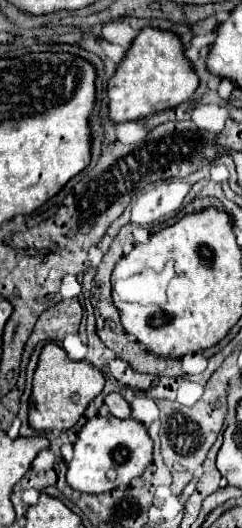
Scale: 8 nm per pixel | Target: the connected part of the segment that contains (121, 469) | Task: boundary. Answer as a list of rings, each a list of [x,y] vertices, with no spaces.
[[[113,415],[89,419],[77,435],[75,453],[67,465],[67,483],[81,493],[107,493],[129,487],[153,463],[153,441],[143,423],[135,419],[117,419]]]

